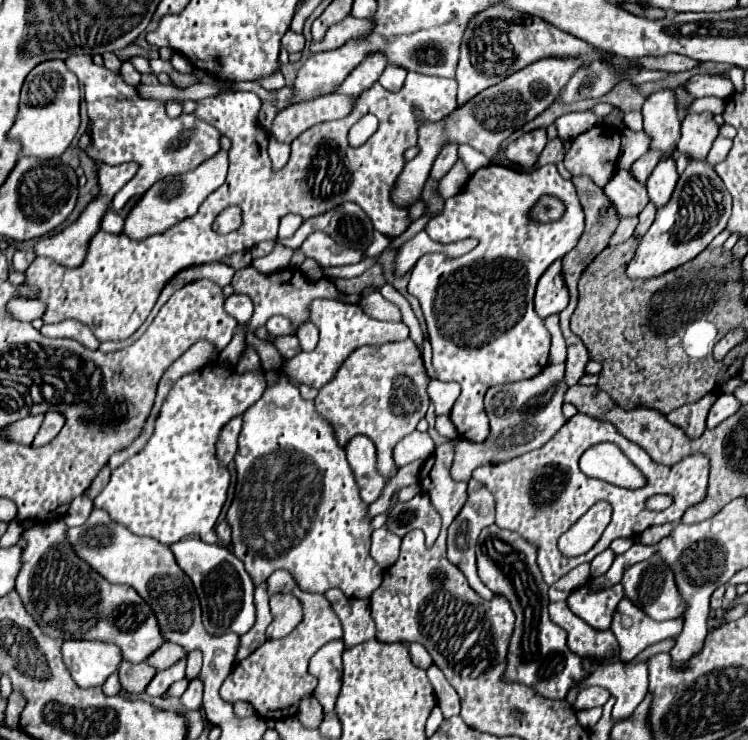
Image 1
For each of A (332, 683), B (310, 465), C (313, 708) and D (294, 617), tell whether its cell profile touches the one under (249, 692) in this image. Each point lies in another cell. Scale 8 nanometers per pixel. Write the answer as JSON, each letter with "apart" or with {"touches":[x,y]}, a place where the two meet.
{"A":{"touches":[312,656]},"B":{"touches":[296,581]},"C":{"touches":[301,700]},"D":{"touches":[302,613]}}

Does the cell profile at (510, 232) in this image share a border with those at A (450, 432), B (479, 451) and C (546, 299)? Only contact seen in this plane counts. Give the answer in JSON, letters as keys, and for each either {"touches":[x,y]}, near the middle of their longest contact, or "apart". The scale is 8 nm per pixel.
{"A":{"touches":[454,425]},"B":{"touches":[510,382]},"C":{"touches":[536,287]}}

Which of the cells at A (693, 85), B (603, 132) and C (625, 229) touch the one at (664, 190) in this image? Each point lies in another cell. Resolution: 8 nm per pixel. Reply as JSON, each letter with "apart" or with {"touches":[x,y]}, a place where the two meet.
{"A":"apart","B":"apart","C":"apart"}

